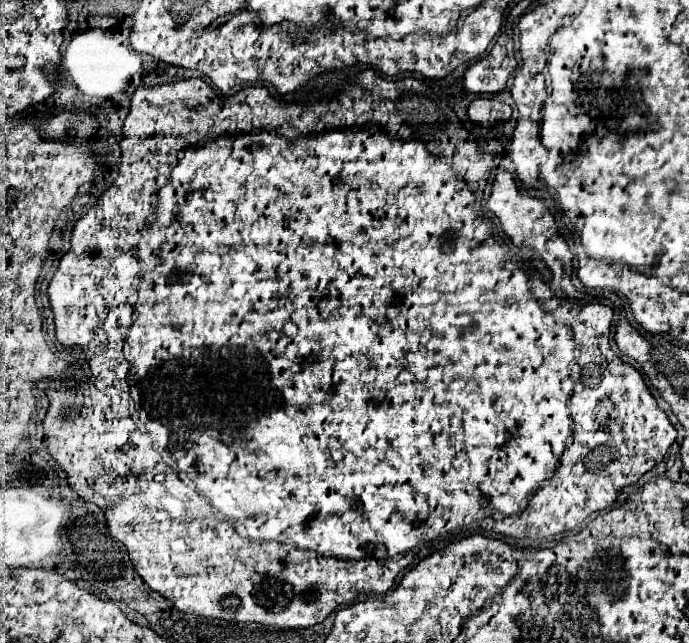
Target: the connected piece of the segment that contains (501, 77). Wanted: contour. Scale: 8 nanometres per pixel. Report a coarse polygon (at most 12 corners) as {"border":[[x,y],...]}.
{"border":[[512,36],[466,70],[464,88],[498,94],[516,64]]}

